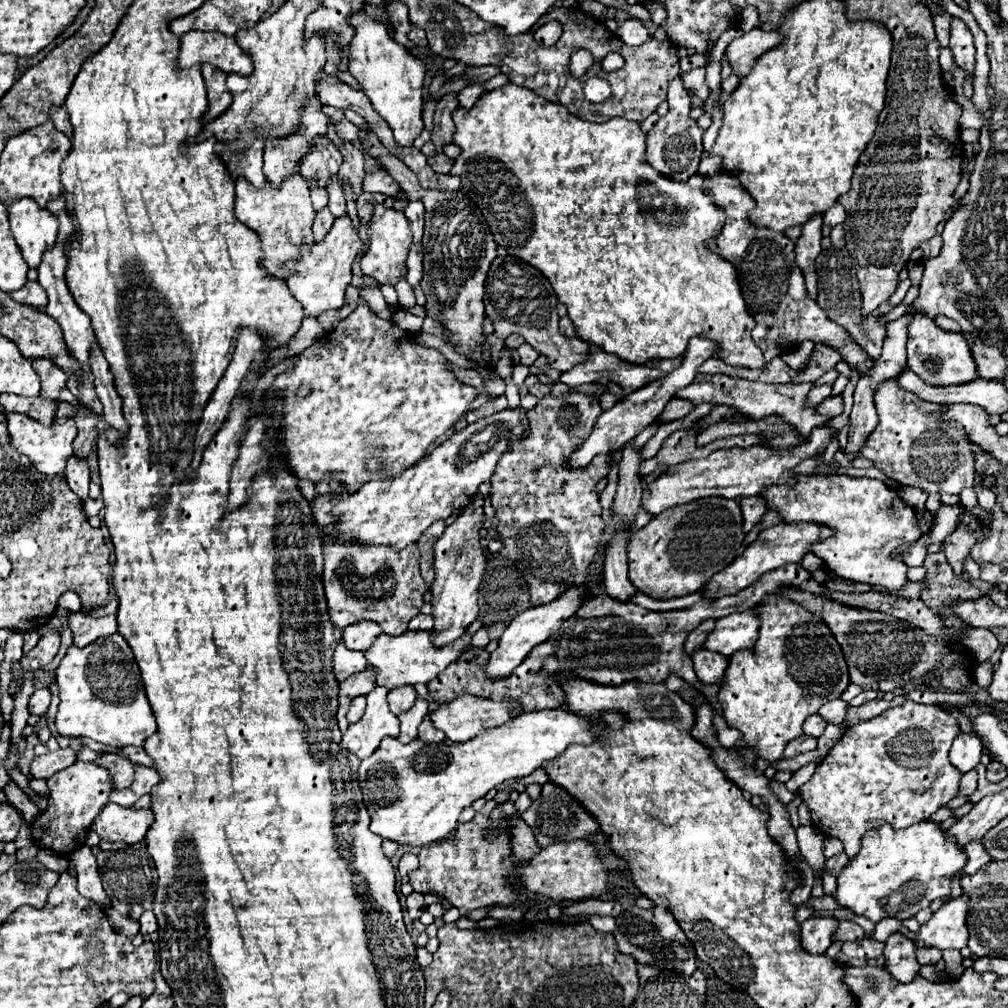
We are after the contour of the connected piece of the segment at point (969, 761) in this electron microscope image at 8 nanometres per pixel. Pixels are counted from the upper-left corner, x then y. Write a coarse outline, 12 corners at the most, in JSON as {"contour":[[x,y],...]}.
{"contour":[[959,732],[949,760],[961,774],[979,764],[981,742]]}

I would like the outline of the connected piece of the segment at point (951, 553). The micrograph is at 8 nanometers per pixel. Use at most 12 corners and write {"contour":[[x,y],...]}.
{"contour":[[957,528],[947,540],[945,556],[955,574],[963,574],[969,550],[975,546],[967,528]]}

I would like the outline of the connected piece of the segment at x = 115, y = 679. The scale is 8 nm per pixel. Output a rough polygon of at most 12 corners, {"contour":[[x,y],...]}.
{"contour":[[119,634],[57,668],[61,736],[141,746],[157,732]]}

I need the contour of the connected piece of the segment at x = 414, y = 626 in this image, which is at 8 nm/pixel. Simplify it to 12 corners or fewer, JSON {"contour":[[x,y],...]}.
{"contour":[[417,614],[409,622],[409,630],[431,630],[433,616]]}

